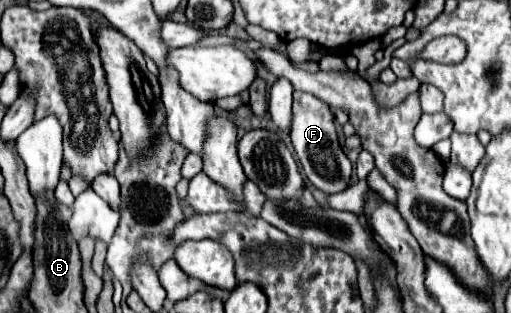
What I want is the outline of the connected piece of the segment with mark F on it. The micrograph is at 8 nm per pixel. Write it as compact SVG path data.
M293 92L293 126L291 126L291 142L297 152L297 158L311 180L315 188L319 188L325 194L337 194L349 188L351 180L351 162L343 154L337 132L335 132L335 122L333 122L333 112L331 108L315 98L309 92Z

